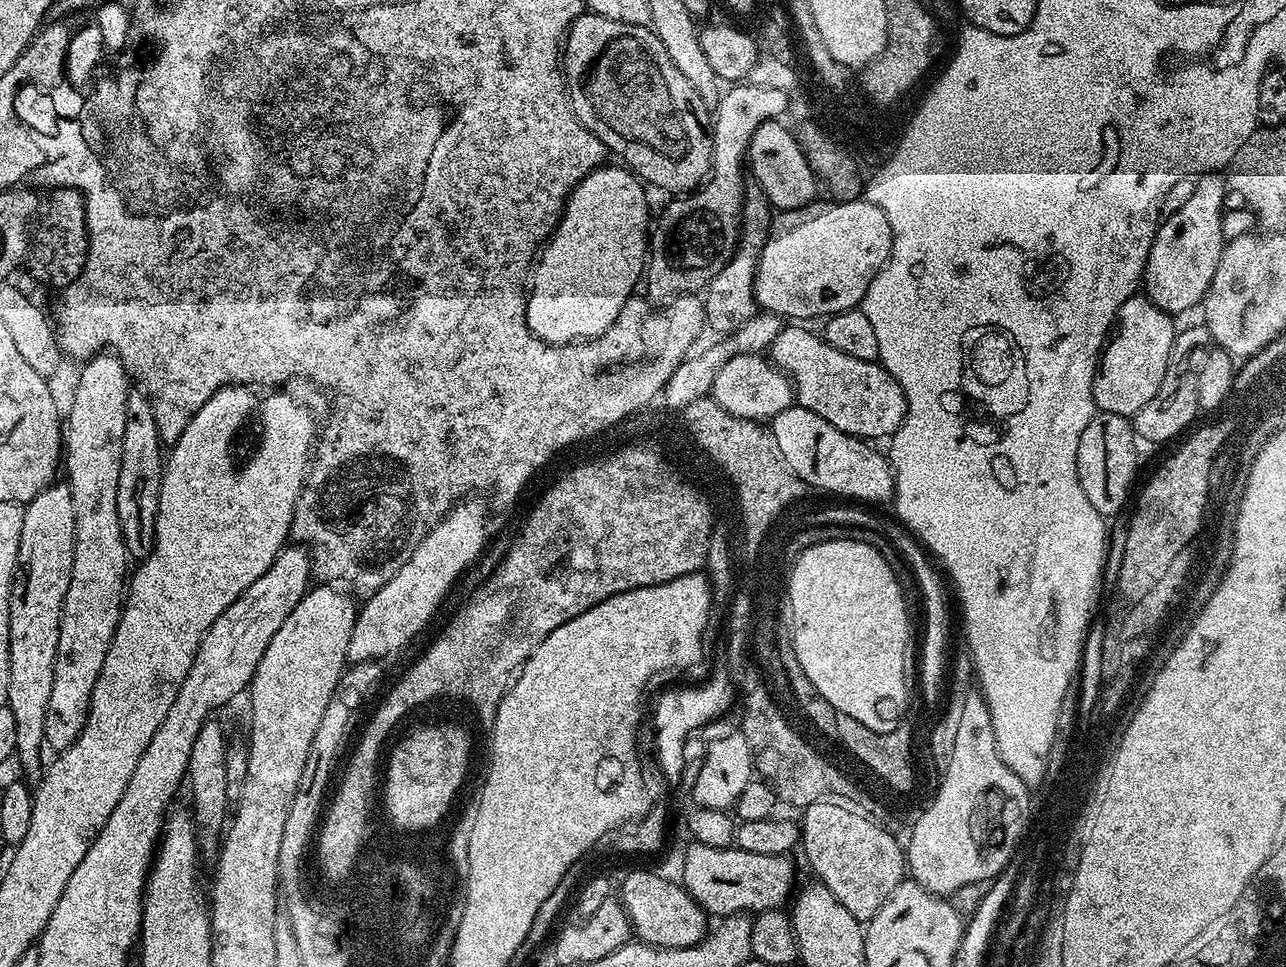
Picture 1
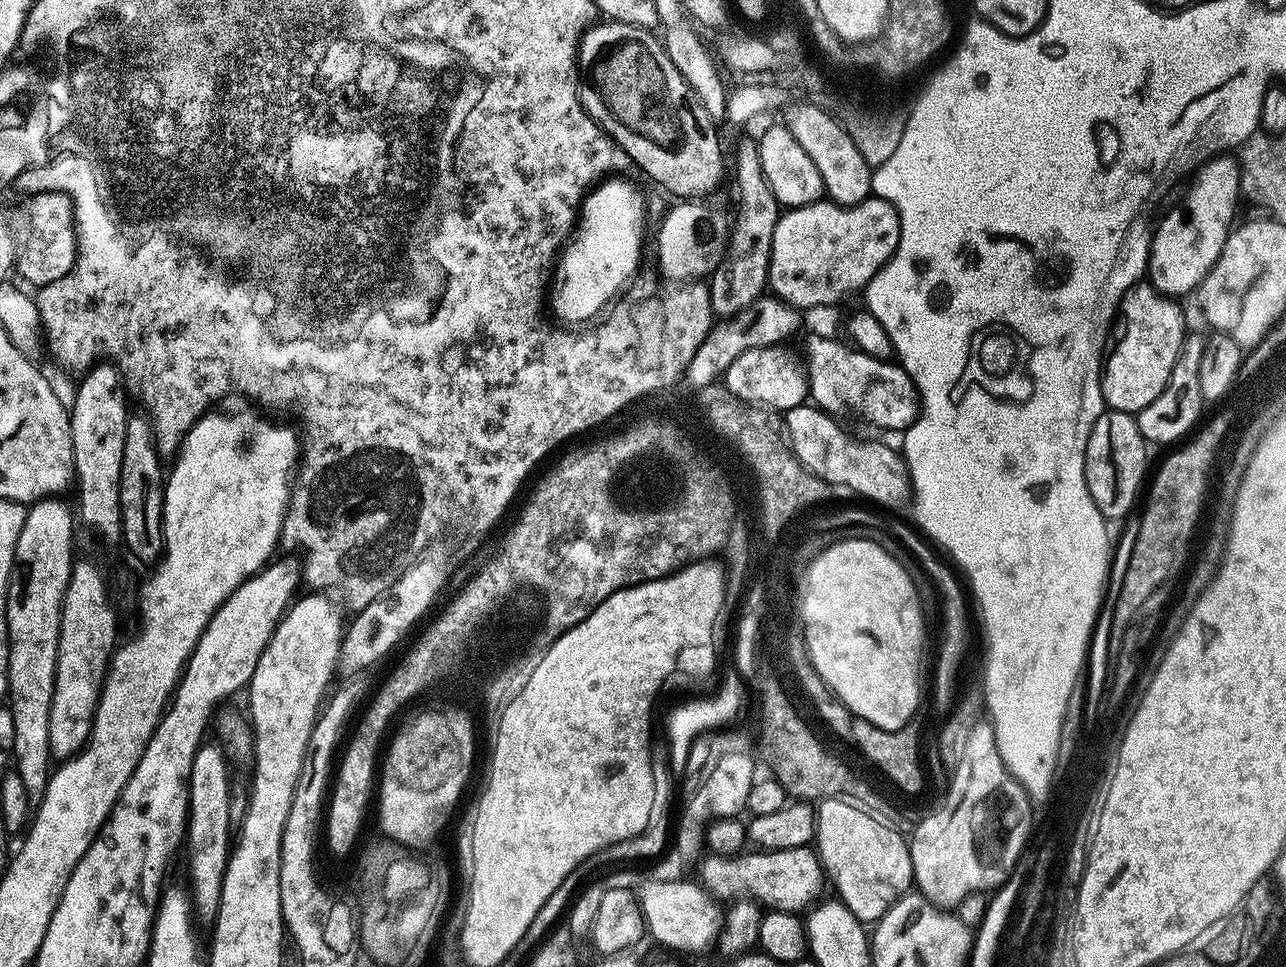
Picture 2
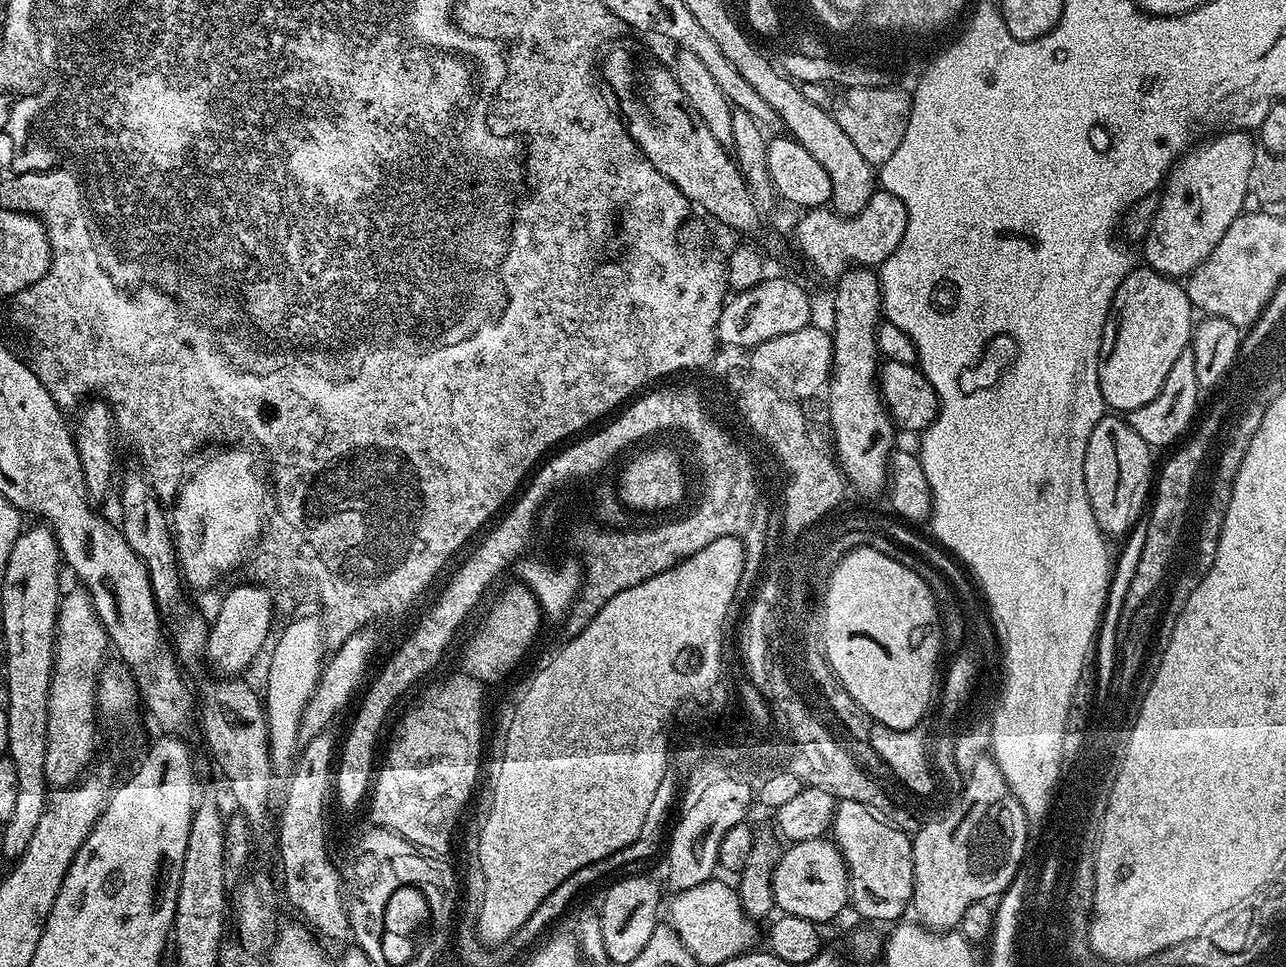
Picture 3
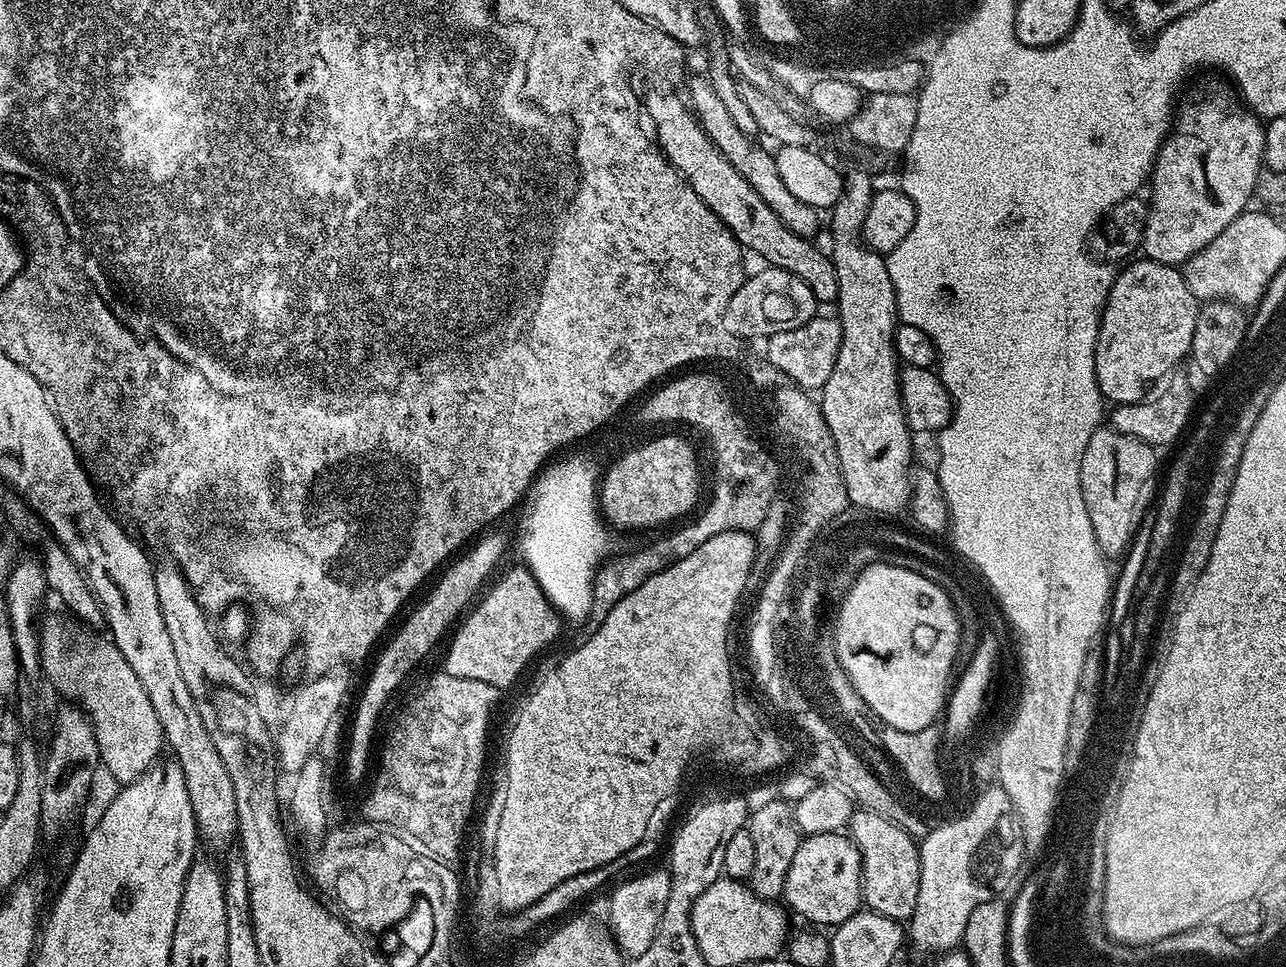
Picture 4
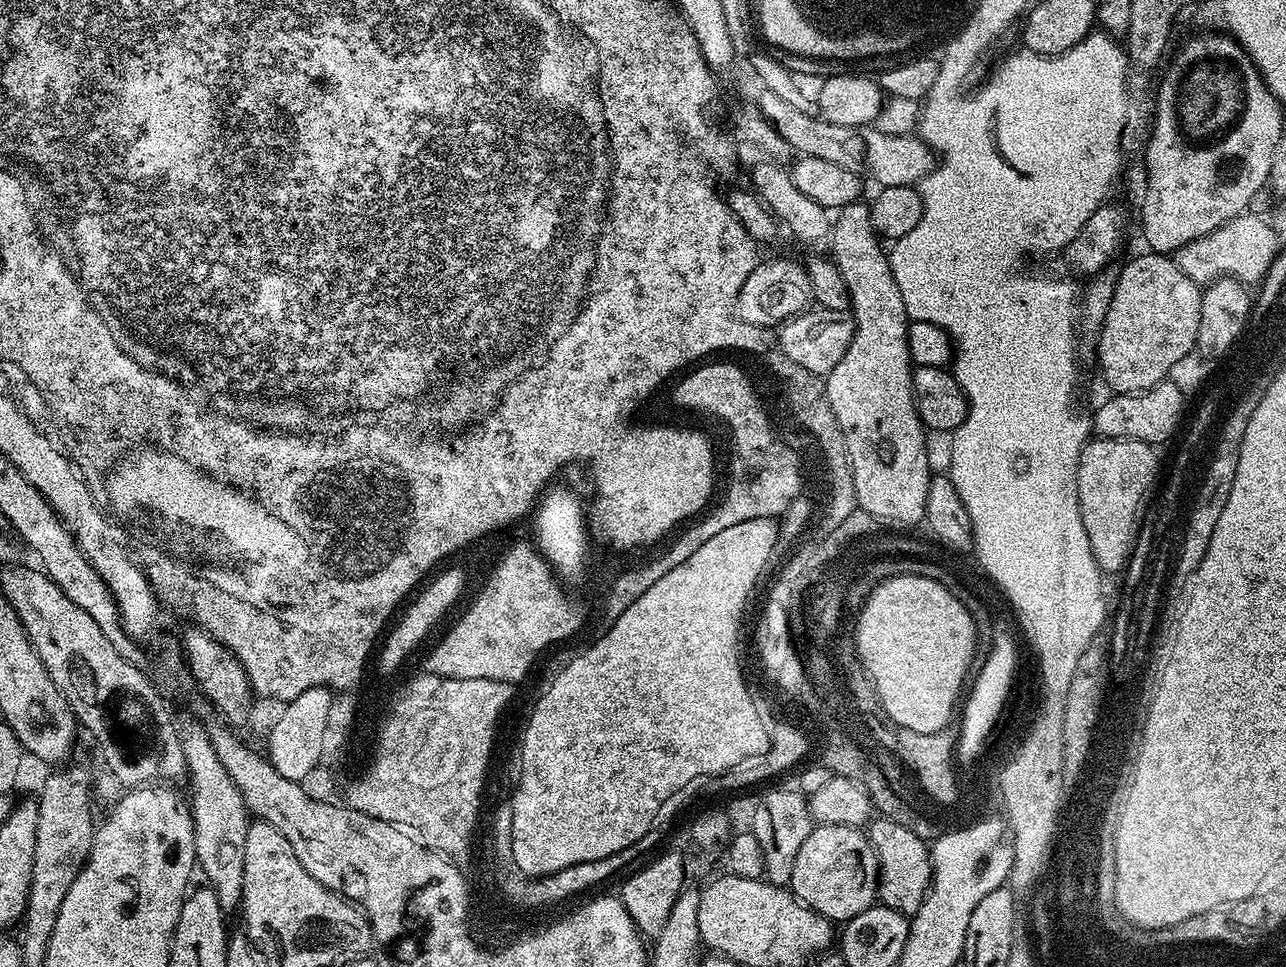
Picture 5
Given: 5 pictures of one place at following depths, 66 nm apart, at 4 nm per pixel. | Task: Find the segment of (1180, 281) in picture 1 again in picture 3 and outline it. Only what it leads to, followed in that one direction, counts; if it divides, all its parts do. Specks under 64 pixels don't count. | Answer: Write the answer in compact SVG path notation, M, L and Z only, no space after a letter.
M1224 130L1213 140L1204 138L1188 149L1175 164L1172 165L1163 185L1160 204L1156 207L1156 216L1148 231L1148 237L1142 242L1144 248L1143 263L1147 267L1161 272L1163 276L1187 278L1194 269L1208 257L1210 250L1222 242L1222 234L1245 211L1244 199L1248 200L1250 193L1248 182L1250 168L1254 164L1257 145L1247 131Z

